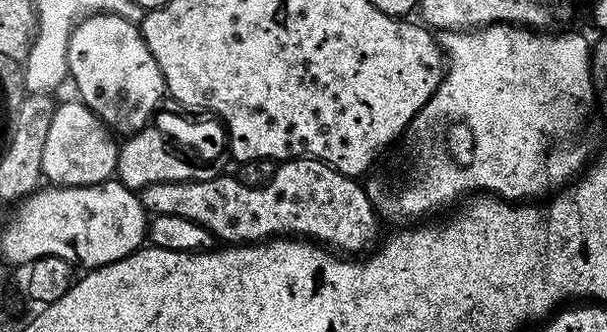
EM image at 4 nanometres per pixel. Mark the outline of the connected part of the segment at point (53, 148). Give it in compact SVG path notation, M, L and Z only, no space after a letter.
M79 100L64 102L55 107L50 120L50 132L46 132L46 148L42 148L42 175L54 186L93 186L107 182L116 173L116 161L120 148L113 131L104 125L104 121L89 106Z

